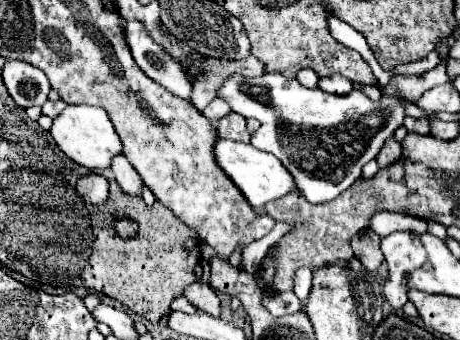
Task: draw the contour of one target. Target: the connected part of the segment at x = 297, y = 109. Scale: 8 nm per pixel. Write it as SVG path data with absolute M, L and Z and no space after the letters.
M265 73L255 79L233 75L219 89L219 97L223 97L235 113L261 121L261 129L253 133L251 145L261 151L273 153L283 165L287 165L289 173L295 177L299 191L303 191L305 199L313 205L329 203L345 189L349 189L361 177L363 165L377 157L385 139L395 133L395 129L403 123L405 117L399 97L383 95L381 103L373 103L357 89L353 89L349 95L331 95L323 93L321 89L307 89L299 85L297 79L289 81L279 73Z

